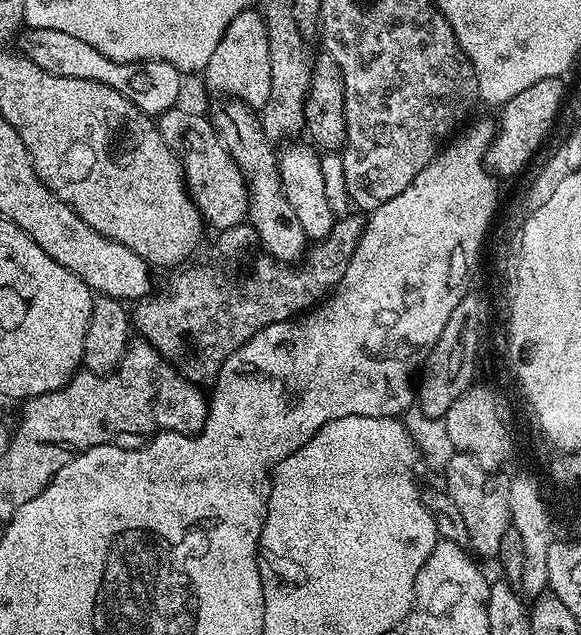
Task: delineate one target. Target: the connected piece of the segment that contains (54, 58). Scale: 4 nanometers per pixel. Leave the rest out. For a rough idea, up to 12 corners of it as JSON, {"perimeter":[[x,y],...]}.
{"perimeter":[[31,29],[27,61],[94,79],[151,116],[173,109],[181,71],[116,62],[66,32]]}

